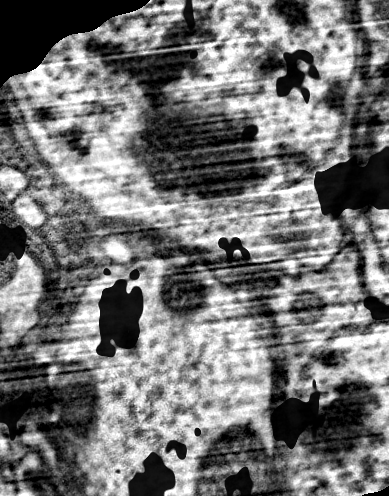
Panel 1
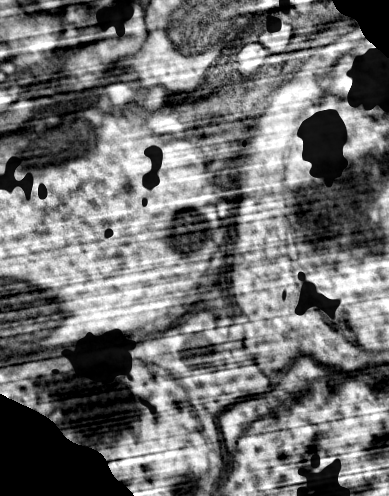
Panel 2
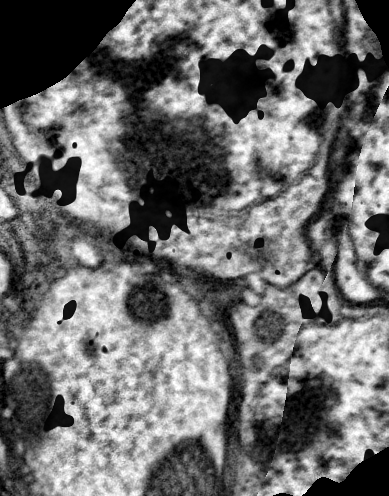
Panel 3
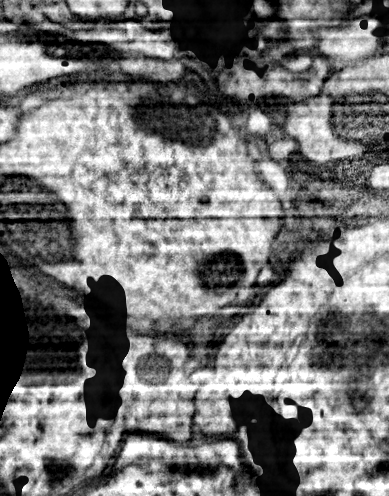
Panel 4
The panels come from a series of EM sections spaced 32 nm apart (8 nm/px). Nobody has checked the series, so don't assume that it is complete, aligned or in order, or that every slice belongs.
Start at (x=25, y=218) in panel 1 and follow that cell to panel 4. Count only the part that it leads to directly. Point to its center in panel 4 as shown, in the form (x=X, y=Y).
(x=383, y=178)

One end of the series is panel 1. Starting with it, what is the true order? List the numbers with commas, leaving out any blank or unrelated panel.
1, 3, 2, 4

